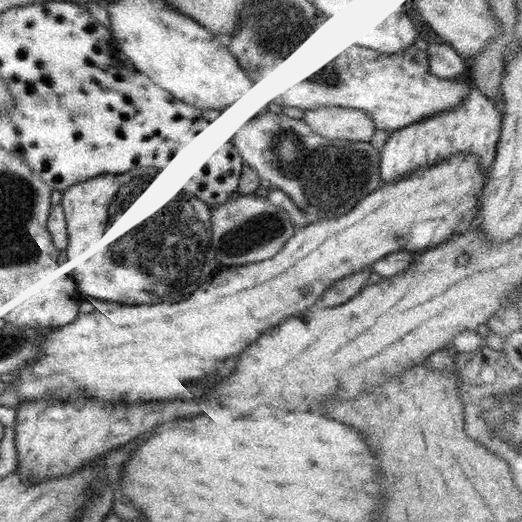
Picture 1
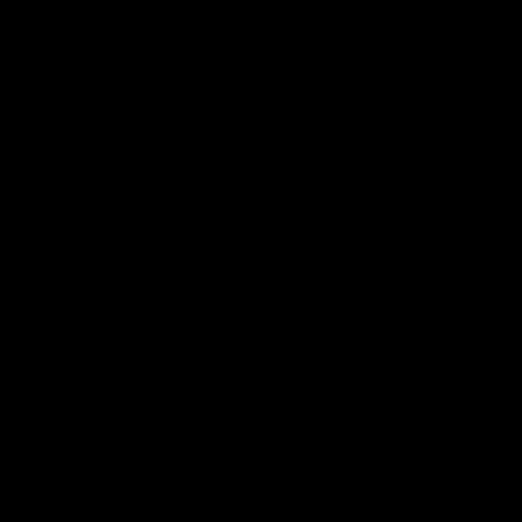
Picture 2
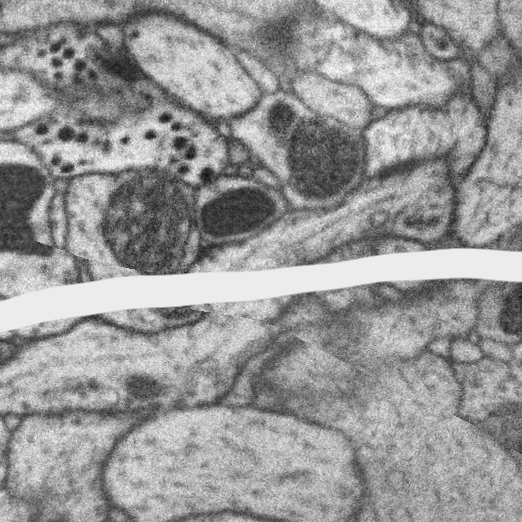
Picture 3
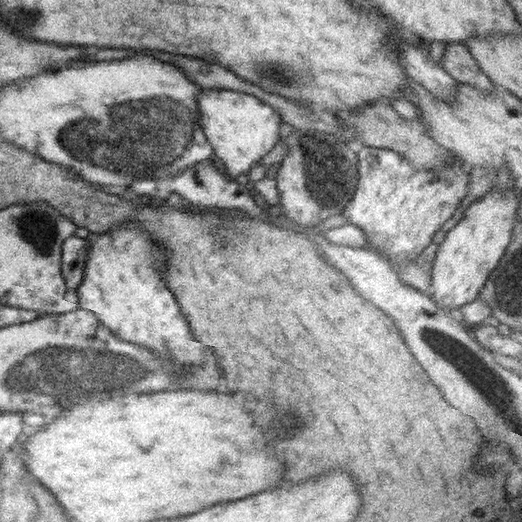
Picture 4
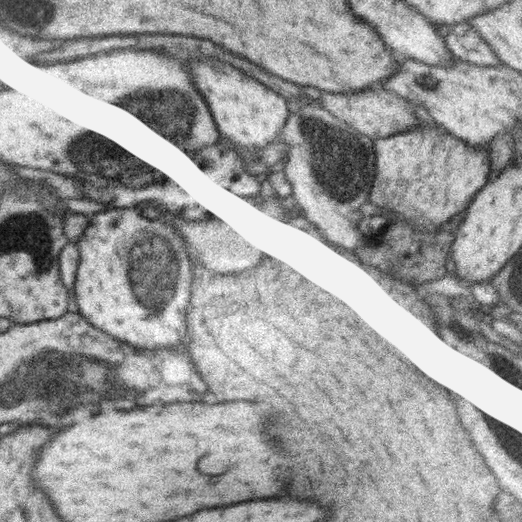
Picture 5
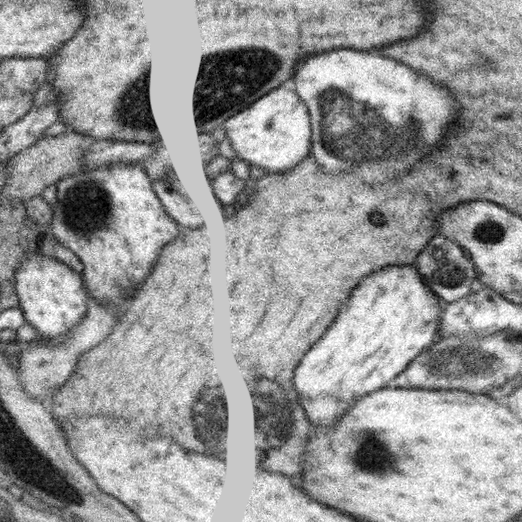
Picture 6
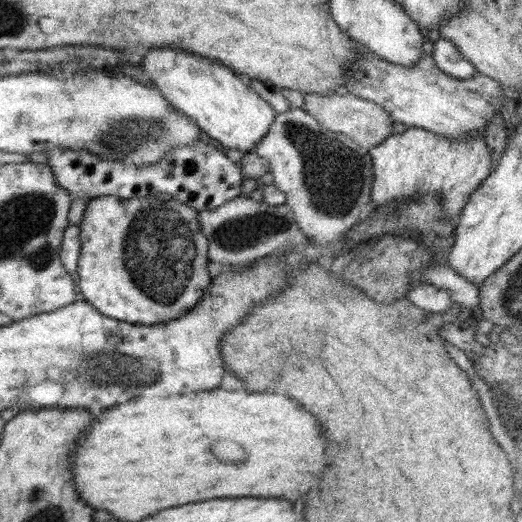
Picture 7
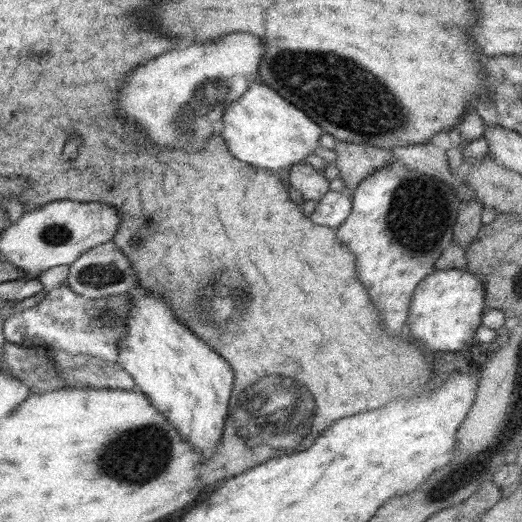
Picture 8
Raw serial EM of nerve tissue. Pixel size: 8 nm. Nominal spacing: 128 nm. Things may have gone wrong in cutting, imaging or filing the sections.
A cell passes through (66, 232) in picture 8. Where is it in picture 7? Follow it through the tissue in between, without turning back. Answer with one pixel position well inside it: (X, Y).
(9, 259)

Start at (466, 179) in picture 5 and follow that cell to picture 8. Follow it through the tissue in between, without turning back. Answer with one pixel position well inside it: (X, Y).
(400, 222)

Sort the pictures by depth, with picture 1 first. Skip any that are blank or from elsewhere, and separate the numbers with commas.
1, 3, 7, 5, 4, 6, 8

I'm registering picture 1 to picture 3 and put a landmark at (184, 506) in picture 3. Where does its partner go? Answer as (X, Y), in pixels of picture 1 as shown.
(187, 515)

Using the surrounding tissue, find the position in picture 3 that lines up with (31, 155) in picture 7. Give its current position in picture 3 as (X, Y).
(20, 136)

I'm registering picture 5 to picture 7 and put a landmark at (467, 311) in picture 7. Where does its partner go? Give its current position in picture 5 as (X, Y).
(476, 297)

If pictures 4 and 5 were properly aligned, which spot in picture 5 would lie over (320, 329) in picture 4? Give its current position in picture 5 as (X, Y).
(318, 345)

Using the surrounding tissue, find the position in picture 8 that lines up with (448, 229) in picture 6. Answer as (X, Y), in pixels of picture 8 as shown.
(92, 231)

